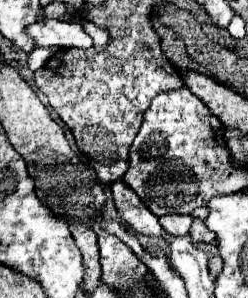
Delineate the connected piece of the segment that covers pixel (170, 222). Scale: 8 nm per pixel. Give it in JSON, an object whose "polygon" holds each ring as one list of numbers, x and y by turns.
{"polygon":[[168,214,168,216,160,216,160,226,166,230,166,234,170,236,182,236,190,232,194,218,192,216,180,216,180,214]]}

